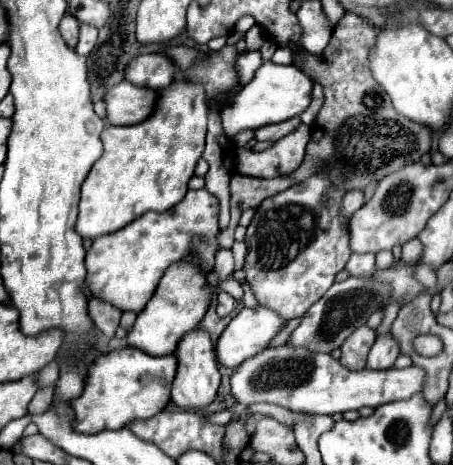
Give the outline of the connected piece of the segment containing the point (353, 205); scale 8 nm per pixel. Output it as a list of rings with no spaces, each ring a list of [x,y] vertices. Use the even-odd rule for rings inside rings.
[[[348,191],[340,203],[340,213],[342,217],[348,221],[352,217],[354,211],[358,211],[362,207],[362,201],[364,201],[364,193],[360,191]]]

